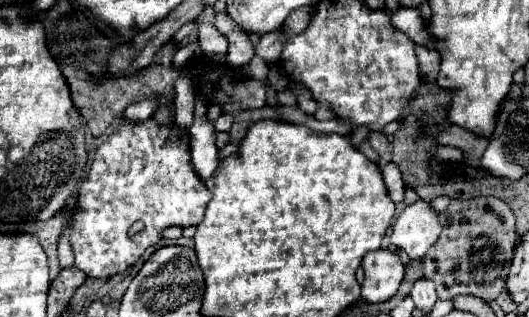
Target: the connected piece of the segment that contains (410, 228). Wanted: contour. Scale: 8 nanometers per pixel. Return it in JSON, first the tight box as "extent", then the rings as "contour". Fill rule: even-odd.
{"extent":[390,200,440,260],"contour":[[[418,200],[396,218],[390,242],[404,250],[410,260],[422,260],[428,248],[438,240],[440,222],[438,214],[430,208],[428,202]]]}

